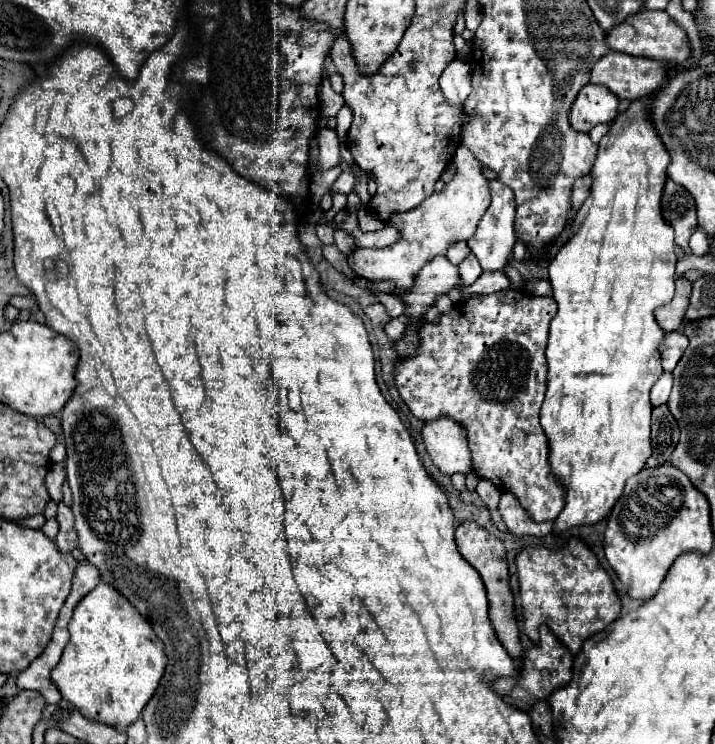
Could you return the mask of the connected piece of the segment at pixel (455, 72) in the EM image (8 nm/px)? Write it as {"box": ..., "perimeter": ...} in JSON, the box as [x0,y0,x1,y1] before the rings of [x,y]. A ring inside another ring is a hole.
{"box":[441,59,471,109],"perimeter":[[[455,59],[441,75],[441,91],[449,105],[463,109],[471,93],[471,67]]]}

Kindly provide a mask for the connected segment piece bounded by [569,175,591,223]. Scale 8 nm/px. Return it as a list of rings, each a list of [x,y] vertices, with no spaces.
[[[589,175],[583,177],[583,179],[577,179],[577,183],[573,185],[573,197],[571,197],[571,203],[573,203],[573,211],[571,211],[571,217],[569,217],[569,223],[575,215],[575,211],[581,207],[581,203],[585,201],[585,197],[589,195],[589,187],[591,187],[591,179]]]

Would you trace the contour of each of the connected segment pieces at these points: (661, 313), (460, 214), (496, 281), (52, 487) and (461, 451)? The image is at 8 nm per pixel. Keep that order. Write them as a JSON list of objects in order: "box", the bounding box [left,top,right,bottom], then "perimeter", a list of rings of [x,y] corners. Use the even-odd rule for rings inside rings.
[{"box":[655,277,691,331],"perimeter":[[[679,277],[675,283],[675,297],[669,305],[659,307],[655,311],[657,323],[665,331],[677,331],[685,323],[685,309],[689,305],[689,295],[691,295],[691,281],[685,277]]]},{"box":[349,145,491,293],"perimeter":[[[459,145],[453,153],[453,163],[457,165],[457,175],[451,183],[443,187],[443,191],[433,193],[429,199],[425,199],[417,209],[411,209],[407,213],[393,213],[389,215],[389,221],[401,237],[385,247],[385,249],[365,249],[357,247],[349,257],[349,267],[357,275],[365,275],[369,281],[389,281],[395,285],[395,289],[409,293],[415,283],[417,271],[425,267],[425,263],[433,261],[439,255],[447,255],[449,247],[457,241],[469,241],[469,237],[475,233],[483,213],[487,211],[491,203],[487,179],[481,173],[481,163],[473,157],[473,153]]]},{"box":[461,271,511,297],"perimeter":[[[485,271],[471,287],[461,289],[461,291],[465,297],[469,297],[469,295],[489,295],[489,293],[505,291],[509,287],[511,287],[511,281],[509,277],[505,277],[503,271]]]},{"box":[45,461,65,503],"perimeter":[[[61,461],[61,463],[53,463],[49,471],[47,472],[47,479],[45,479],[45,485],[47,485],[47,491],[49,491],[49,495],[51,495],[51,499],[55,501],[55,503],[59,503],[61,501],[61,485],[63,485],[63,481],[65,481],[65,463]]]},{"box":[421,417,471,475],"perimeter":[[[447,417],[435,419],[425,423],[421,435],[431,461],[443,475],[471,471],[471,453],[465,429],[459,423]]]}]

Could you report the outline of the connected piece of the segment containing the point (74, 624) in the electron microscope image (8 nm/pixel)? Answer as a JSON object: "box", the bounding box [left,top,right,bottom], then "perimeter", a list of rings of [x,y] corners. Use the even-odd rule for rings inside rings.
{"box":[51,583,167,727],"perimeter":[[[99,583],[73,609],[73,617],[69,621],[69,635],[71,639],[63,649],[61,661],[51,671],[51,681],[61,691],[63,699],[67,699],[85,719],[109,727],[127,727],[129,723],[133,723],[159,687],[167,663],[165,645],[157,639],[157,635],[153,635],[151,625],[133,609],[133,605],[123,595],[113,591],[111,585]]]}

